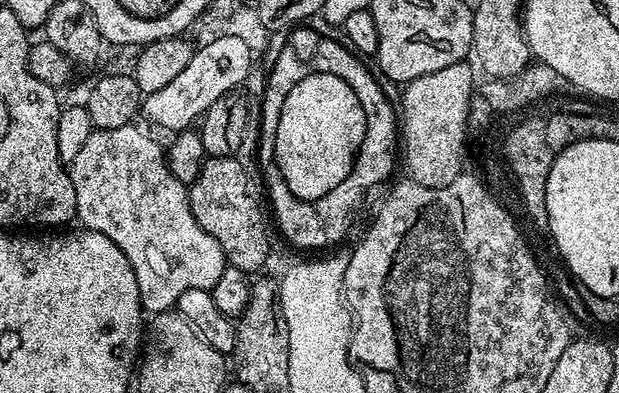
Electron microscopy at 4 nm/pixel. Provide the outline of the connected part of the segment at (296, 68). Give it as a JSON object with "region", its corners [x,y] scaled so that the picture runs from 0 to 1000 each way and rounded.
{"region":[[[480,64],[464,81],[465,102],[454,115],[452,132],[439,160],[439,183],[436,178],[431,183],[426,239],[418,254],[422,262],[420,295],[417,295],[420,316],[417,356],[422,372],[438,374],[443,364],[456,288],[456,257],[462,257],[462,237],[468,237],[468,226],[475,226],[475,216],[488,206],[488,196],[507,186],[533,186],[540,196],[553,196],[553,206],[565,216],[565,191],[588,191],[598,178],[596,163],[548,97],[535,99],[533,92],[522,89],[520,81],[498,66],[504,64]]]}

